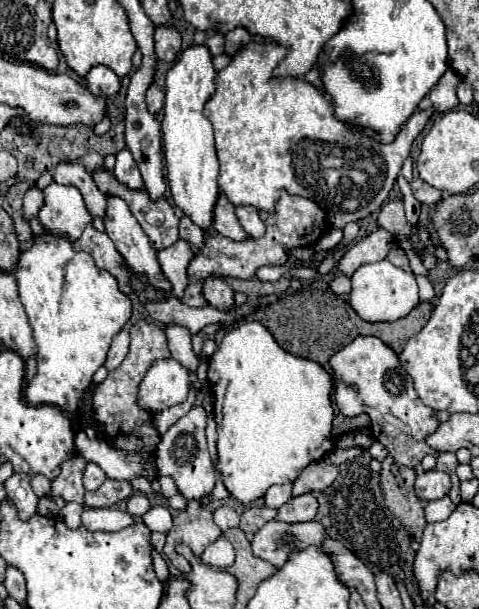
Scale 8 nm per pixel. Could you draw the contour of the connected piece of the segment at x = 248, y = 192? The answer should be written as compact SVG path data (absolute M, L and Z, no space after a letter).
M251 42L231 60L231 64L225 70L217 74L217 92L205 104L203 114L209 118L215 130L217 158L221 166L219 188L225 192L231 204L235 206L249 204L269 214L275 212L275 202L279 200L281 190L287 190L289 194L319 202L319 206L327 210L329 224L333 228L343 228L347 222L357 222L383 206L401 172L403 160L409 156L415 138L421 134L431 114L443 110L449 112L459 104L459 100L455 98L455 82L459 82L459 76L453 70L447 70L437 82L435 90L431 90L433 106L429 110L417 110L407 120L403 130L397 134L395 142L379 144L371 136L365 136L367 132L359 132L351 128L347 130L347 124L335 118L333 106L329 98L323 94L323 90L315 88L303 78L273 76L273 70L287 56L287 52L289 52L287 46L275 42L271 44Z

